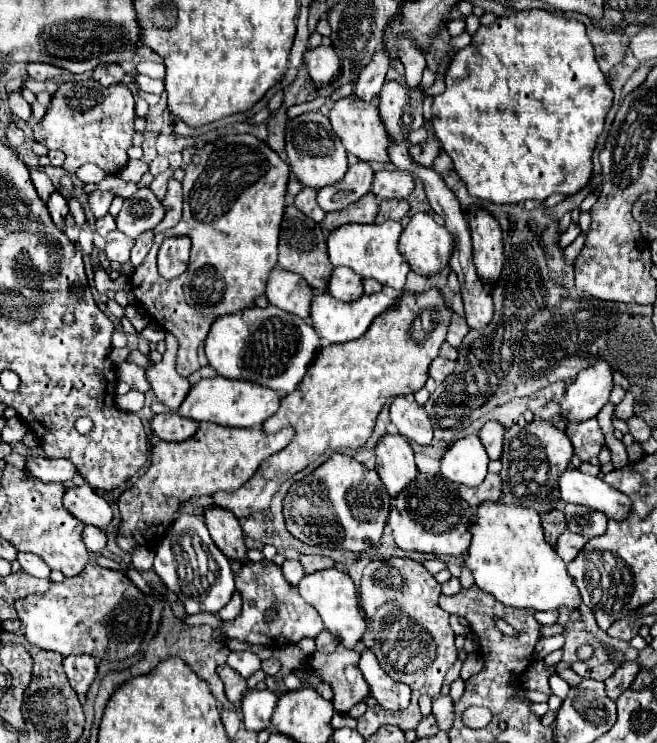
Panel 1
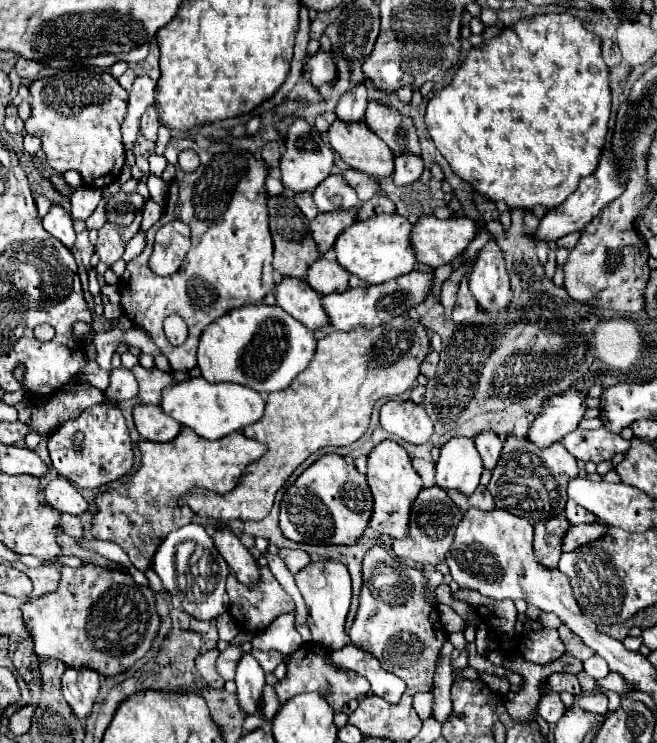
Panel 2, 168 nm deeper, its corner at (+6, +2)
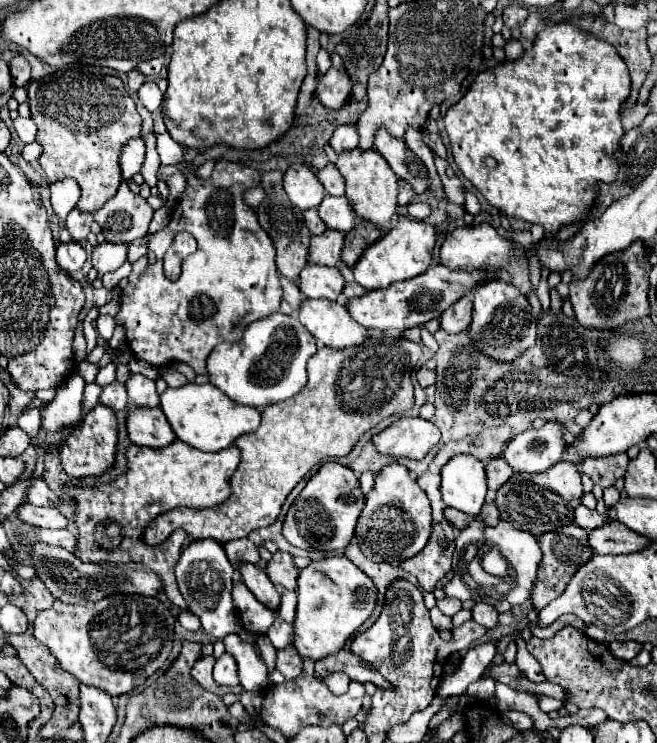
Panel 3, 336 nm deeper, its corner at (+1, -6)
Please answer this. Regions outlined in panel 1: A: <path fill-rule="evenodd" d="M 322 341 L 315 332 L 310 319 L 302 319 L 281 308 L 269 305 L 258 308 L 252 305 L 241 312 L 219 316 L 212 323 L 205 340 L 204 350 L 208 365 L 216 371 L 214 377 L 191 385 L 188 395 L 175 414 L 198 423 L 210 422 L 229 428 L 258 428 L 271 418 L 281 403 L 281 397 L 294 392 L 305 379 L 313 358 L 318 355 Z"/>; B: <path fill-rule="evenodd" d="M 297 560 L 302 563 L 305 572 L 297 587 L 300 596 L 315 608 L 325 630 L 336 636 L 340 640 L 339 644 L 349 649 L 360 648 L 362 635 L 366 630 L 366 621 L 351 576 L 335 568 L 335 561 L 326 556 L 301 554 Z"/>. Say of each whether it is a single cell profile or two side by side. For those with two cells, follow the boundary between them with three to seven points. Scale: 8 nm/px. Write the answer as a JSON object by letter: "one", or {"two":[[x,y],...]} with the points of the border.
{"A":{"two":[[216,375],[257,382],[274,389],[281,396]]},"B":{"two":[[333,567],[319,570],[305,574]]}}

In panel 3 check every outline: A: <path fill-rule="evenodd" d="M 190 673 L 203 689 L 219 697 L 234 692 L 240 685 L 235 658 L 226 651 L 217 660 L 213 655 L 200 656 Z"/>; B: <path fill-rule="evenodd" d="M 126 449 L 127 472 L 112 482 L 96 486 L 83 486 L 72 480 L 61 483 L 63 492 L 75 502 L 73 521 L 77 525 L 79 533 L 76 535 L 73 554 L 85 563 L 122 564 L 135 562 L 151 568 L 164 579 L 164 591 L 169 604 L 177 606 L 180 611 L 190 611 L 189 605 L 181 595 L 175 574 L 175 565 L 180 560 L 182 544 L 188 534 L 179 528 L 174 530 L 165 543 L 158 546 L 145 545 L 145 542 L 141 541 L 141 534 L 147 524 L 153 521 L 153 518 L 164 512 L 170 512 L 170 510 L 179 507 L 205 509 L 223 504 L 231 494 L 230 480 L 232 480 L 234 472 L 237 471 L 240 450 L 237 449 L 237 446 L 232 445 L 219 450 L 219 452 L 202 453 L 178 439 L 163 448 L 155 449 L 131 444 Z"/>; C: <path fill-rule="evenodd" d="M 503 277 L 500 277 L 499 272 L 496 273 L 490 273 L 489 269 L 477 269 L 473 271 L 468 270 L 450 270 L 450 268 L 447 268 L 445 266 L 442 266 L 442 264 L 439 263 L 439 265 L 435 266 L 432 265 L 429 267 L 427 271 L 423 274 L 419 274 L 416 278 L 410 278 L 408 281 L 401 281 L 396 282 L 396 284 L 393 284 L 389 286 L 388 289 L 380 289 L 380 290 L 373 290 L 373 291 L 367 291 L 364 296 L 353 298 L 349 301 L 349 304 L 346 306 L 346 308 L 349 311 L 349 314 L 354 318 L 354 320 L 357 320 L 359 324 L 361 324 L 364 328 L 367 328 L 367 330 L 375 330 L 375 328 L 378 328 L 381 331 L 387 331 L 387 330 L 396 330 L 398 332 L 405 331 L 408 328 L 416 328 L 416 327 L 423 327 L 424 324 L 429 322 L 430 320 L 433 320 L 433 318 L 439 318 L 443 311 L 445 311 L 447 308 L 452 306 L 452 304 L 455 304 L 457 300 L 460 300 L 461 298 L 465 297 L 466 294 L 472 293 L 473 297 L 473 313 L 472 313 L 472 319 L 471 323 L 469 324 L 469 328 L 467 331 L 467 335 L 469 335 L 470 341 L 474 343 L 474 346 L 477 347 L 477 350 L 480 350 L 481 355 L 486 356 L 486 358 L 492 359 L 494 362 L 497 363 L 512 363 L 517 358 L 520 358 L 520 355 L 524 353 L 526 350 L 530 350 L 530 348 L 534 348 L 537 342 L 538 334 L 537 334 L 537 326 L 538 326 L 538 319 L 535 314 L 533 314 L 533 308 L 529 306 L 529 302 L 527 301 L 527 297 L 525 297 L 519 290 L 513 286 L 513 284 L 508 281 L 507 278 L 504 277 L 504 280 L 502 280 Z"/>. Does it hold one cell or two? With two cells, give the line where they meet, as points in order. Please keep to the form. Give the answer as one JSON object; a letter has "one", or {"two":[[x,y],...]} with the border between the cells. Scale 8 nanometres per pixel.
{"A":{"two":[[216,660],[212,666],[212,677],[218,684],[230,686],[233,689]]},"B":"one","C":{"two":[[500,277],[480,284],[471,292]]}}

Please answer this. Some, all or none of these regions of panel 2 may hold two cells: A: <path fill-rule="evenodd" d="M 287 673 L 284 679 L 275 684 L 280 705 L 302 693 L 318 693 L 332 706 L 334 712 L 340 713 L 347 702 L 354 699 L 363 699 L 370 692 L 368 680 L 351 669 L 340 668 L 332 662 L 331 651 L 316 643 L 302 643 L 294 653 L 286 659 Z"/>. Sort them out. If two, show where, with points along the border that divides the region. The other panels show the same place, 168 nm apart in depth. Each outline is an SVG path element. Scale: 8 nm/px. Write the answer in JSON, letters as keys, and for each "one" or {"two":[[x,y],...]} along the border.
{"A":"one"}

